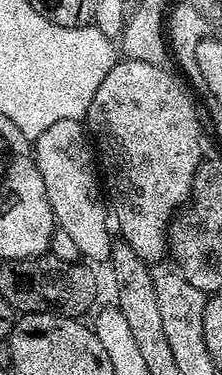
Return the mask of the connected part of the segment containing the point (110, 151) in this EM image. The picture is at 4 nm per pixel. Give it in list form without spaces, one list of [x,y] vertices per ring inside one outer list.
[[[115,61],[100,88],[96,88],[96,96],[84,119],[100,159],[108,206],[113,221],[118,221],[121,241],[130,245],[136,256],[147,264],[167,257],[170,224],[174,215],[187,205],[194,186],[194,174],[204,158],[202,130],[198,127],[198,110],[190,99],[191,91],[185,85],[182,87],[169,72],[167,67],[153,67],[148,63]]]

